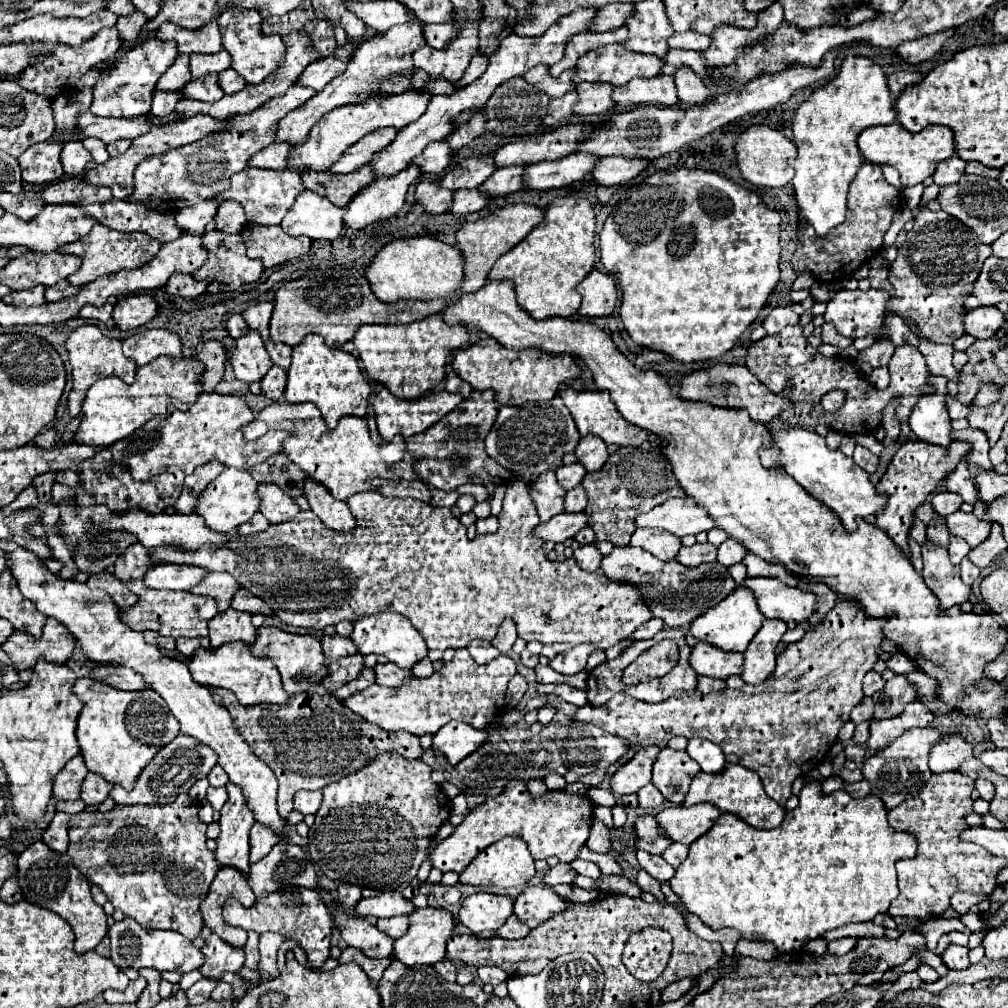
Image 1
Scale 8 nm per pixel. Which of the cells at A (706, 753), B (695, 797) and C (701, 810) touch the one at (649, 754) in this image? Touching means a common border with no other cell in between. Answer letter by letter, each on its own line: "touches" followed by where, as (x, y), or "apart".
A: apart
B: apart
C: apart

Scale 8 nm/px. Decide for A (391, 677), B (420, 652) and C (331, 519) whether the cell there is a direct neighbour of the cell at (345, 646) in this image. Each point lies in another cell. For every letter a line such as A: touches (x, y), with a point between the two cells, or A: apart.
A: apart
B: touches (354, 643)
C: apart

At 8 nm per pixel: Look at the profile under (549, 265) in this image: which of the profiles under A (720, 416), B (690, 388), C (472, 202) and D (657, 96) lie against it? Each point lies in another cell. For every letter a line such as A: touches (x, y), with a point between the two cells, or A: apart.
A: touches (523, 309)
B: apart
C: apart
D: apart

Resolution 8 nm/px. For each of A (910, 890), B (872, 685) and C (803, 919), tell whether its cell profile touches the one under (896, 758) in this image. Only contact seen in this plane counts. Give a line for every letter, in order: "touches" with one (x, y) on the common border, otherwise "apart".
A: touches (914, 794)
B: apart
C: touches (881, 800)

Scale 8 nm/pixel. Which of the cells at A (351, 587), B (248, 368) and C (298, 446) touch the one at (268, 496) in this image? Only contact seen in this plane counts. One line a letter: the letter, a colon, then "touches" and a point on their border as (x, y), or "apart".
A: touches (286, 521)
B: apart
C: apart

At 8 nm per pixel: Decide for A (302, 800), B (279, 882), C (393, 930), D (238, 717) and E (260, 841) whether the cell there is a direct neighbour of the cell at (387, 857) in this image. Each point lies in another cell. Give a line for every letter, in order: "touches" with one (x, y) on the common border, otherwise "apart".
A: touches (321, 803)
B: touches (314, 864)
C: apart
D: touches (371, 762)
E: apart

